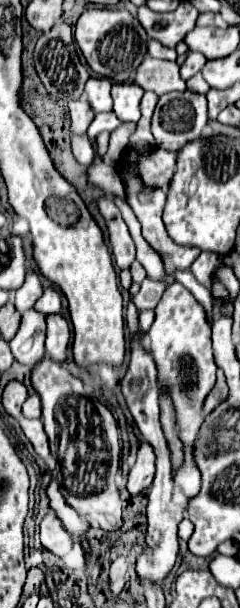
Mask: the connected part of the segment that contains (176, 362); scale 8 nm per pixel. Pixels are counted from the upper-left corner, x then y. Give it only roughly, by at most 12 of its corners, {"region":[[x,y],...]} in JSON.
{"region":[[174,281],[148,343],[172,395],[184,465],[174,481],[200,491],[192,441],[216,381],[204,307]]}

